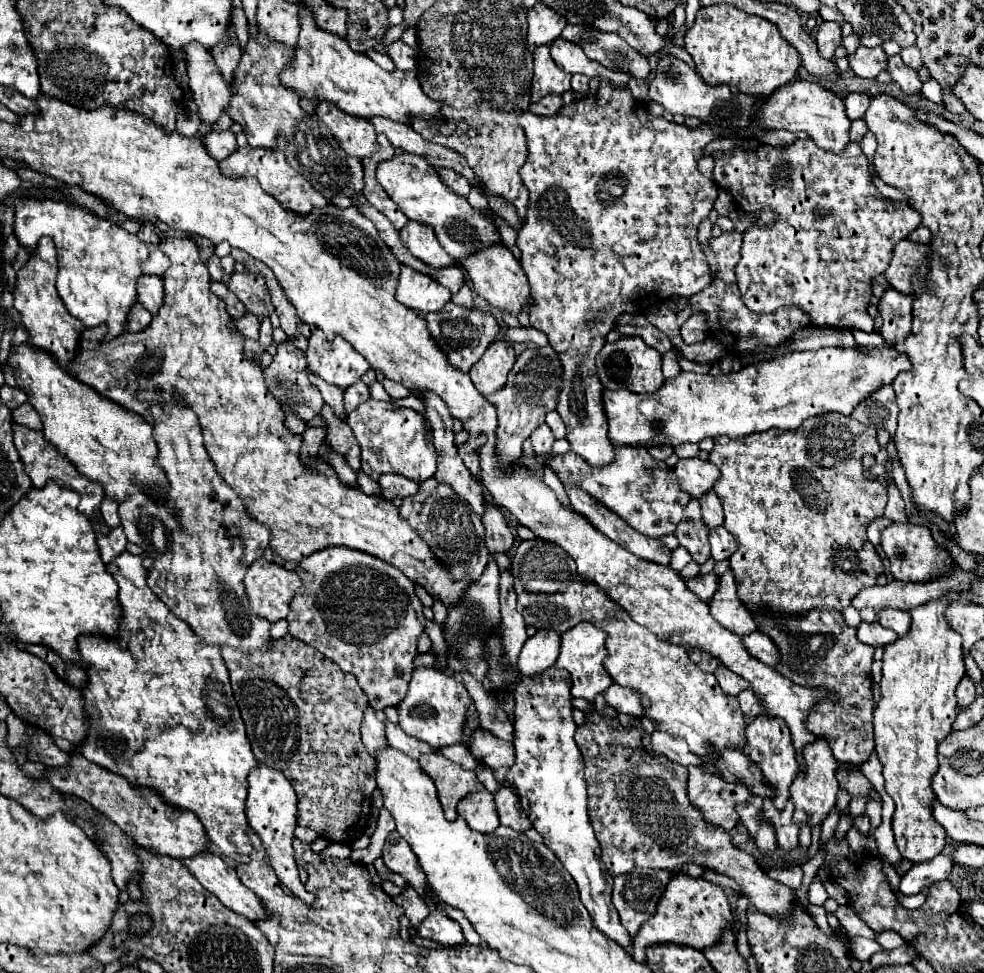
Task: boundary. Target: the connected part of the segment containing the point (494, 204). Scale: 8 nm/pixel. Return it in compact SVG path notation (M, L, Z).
M488 194L486 198L488 198L488 206L490 206L500 218L504 218L514 230L518 230L518 228L522 226L520 216L516 214L516 208L514 208L512 204L508 204L506 198L500 198L500 196L494 196L494 194Z

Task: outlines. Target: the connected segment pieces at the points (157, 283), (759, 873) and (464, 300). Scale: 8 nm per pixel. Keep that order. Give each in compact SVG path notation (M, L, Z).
M142 276L138 280L138 302L156 316L156 310L160 310L164 300L164 284L160 276Z
M596 710L588 716L588 726L580 726L576 730L576 742L584 756L586 766L586 784L588 784L588 816L592 822L592 828L596 832L596 838L602 846L602 862L608 868L612 876L618 876L620 872L630 872L632 866L642 868L668 868L676 870L682 862L692 860L694 864L714 868L720 874L726 874L734 878L742 894L754 904L760 912L768 916L788 918L794 908L794 892L766 876L766 872L758 866L756 858L748 852L732 846L730 836L704 822L702 814L698 814L696 808L692 808L688 794L686 794L686 780L688 770L676 762L670 762L666 756L656 756L650 744L650 736L642 730L642 726L632 726L630 730L620 726L596 726L600 718L596 718Z
M464 284L459 292L452 296L452 301L465 308L472 308L474 306L473 299L471 298L471 289L467 284Z

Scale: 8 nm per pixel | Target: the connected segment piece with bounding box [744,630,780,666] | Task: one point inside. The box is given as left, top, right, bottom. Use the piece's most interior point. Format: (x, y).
(759, 644)

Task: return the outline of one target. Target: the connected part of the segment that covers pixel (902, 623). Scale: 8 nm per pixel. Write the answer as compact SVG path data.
M892 608L882 610L882 612L878 614L878 622L880 622L882 626L886 626L886 628L892 628L898 636L908 634L910 624L912 624L912 620L910 620L910 614L908 614L908 612L892 610Z

